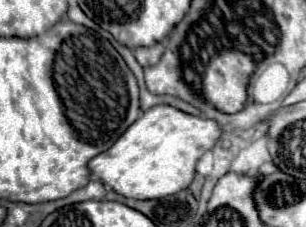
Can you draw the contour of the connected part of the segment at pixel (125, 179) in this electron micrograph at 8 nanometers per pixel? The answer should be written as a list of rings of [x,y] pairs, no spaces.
[[[154,106],[146,110],[106,152],[94,156],[88,162],[88,168],[92,174],[96,174],[102,180],[104,186],[110,186],[114,192],[122,194],[124,198],[160,200],[190,186],[198,158],[216,144],[218,136],[220,136],[220,128],[214,120],[190,116],[172,106]]]

